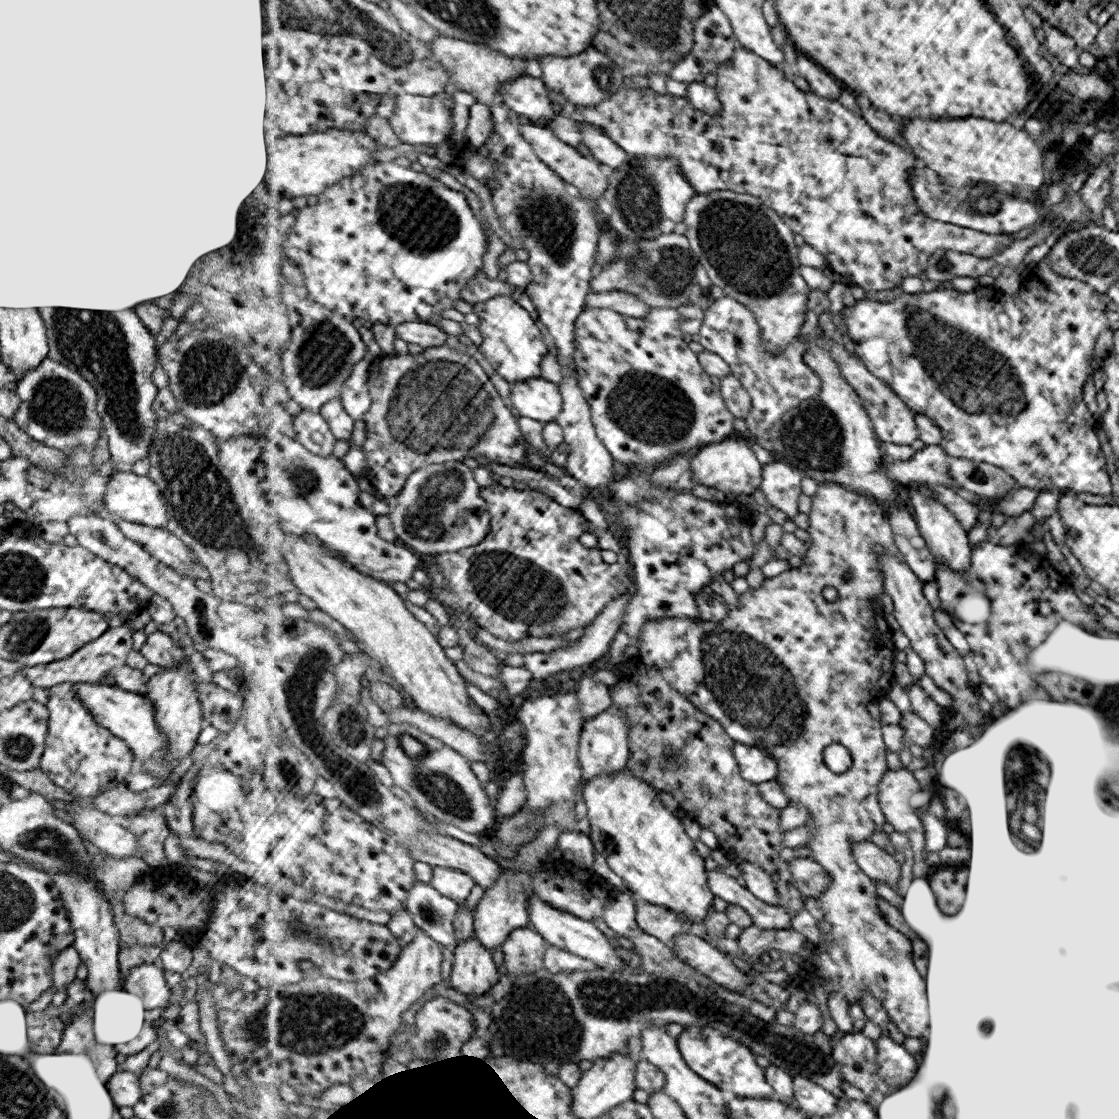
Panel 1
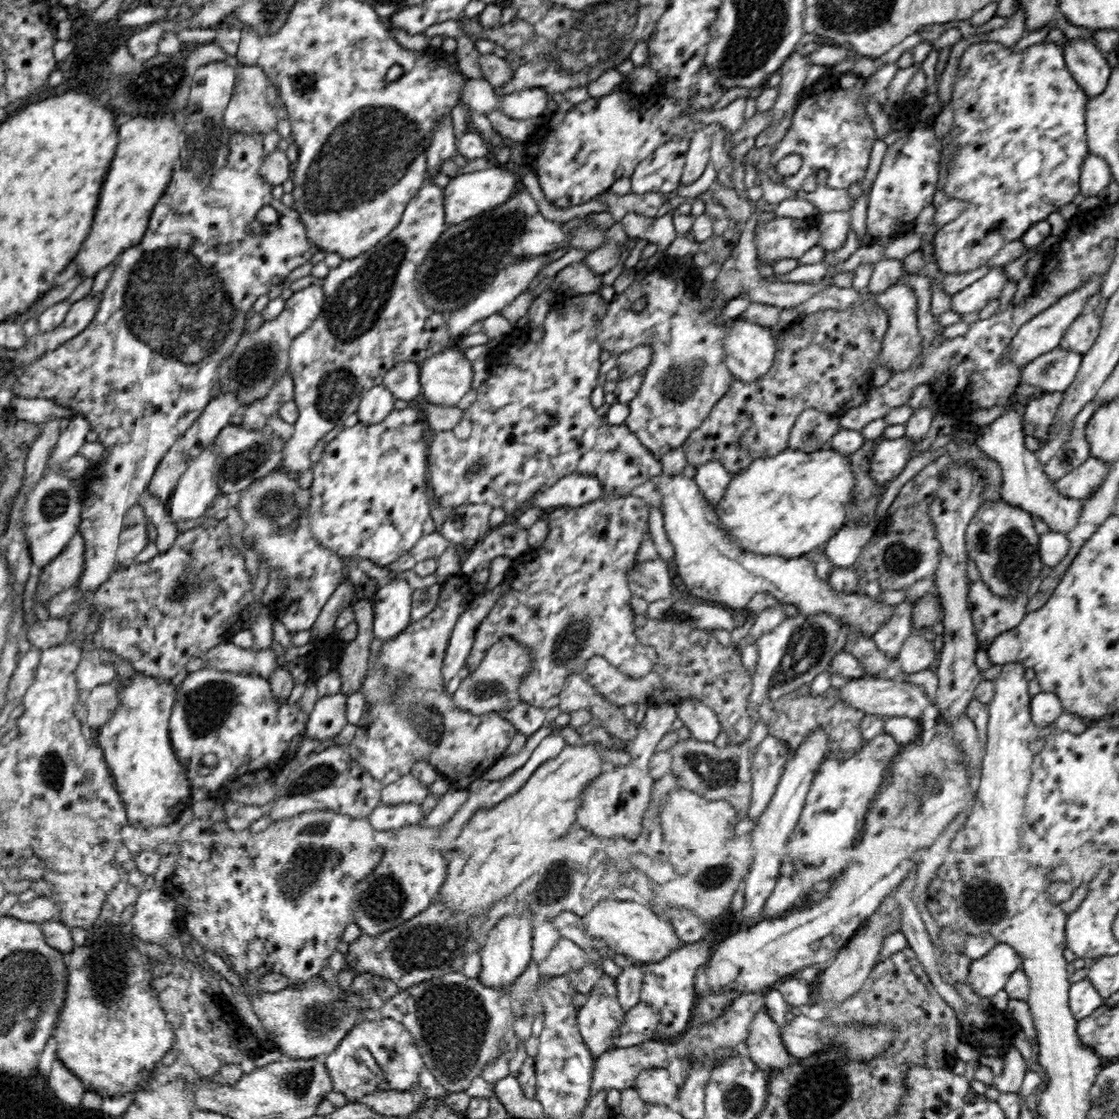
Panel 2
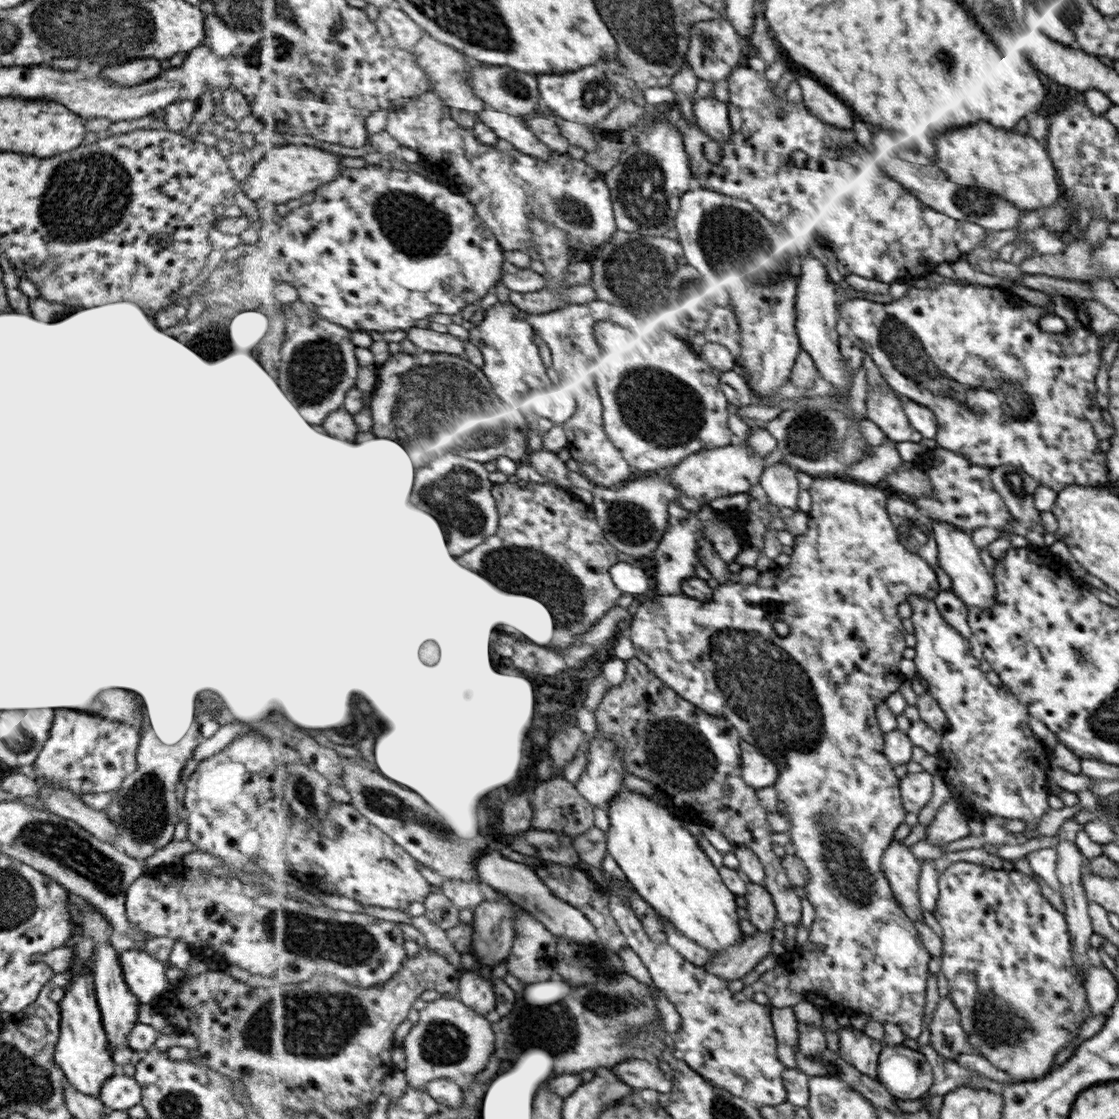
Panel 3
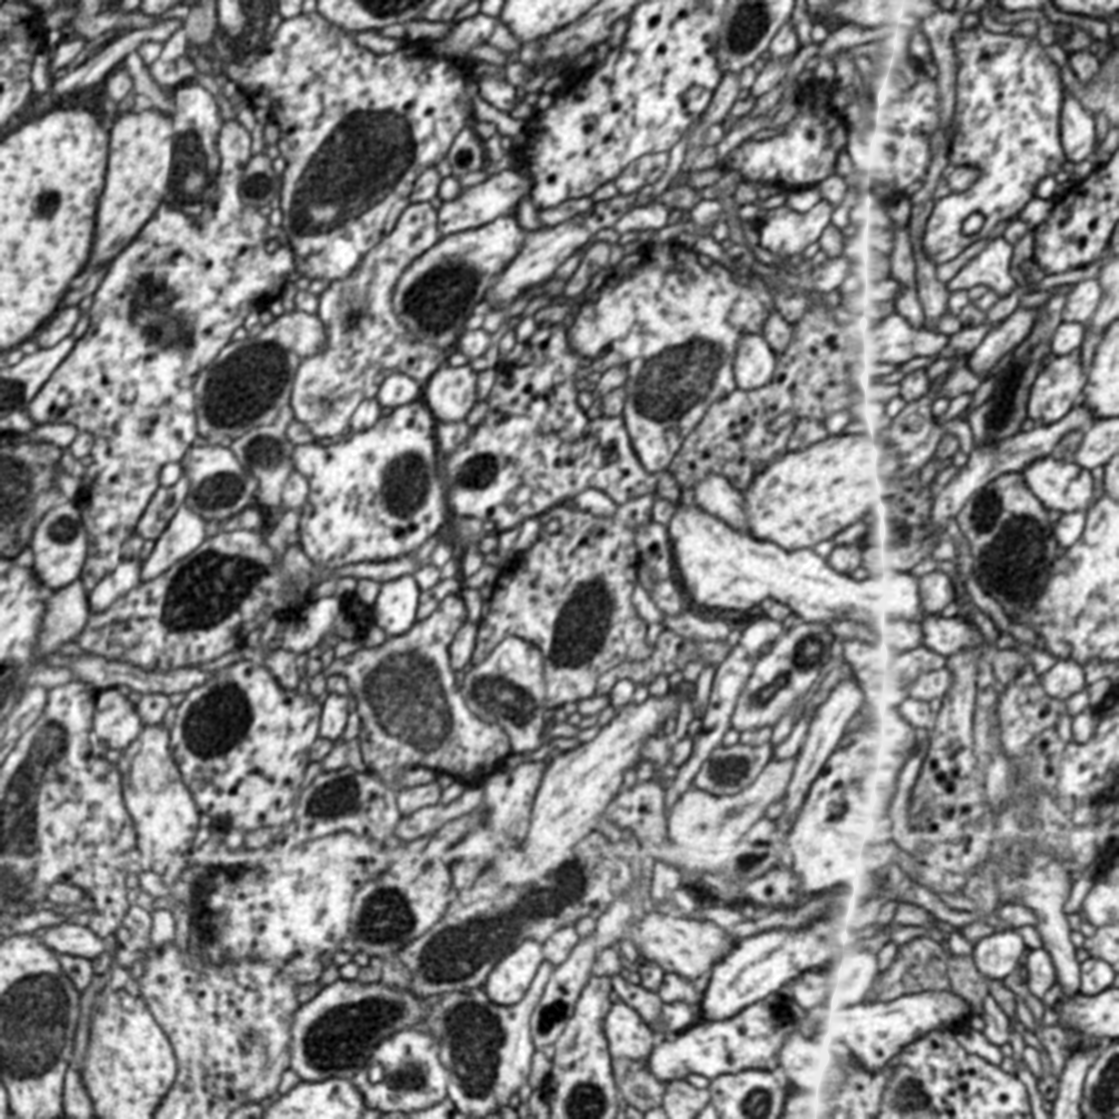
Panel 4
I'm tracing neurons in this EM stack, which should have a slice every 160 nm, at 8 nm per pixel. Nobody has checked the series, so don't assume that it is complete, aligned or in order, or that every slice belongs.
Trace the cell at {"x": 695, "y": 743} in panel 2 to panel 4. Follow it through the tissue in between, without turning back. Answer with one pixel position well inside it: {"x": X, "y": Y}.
{"x": 726, "y": 769}

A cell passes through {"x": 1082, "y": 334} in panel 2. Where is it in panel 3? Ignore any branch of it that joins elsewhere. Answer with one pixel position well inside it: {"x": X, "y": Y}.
{"x": 835, "y": 1106}

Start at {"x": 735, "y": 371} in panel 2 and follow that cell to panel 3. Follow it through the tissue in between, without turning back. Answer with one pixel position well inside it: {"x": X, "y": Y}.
{"x": 758, "y": 770}

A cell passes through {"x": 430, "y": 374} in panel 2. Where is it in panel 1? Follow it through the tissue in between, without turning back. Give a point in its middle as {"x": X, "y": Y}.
{"x": 731, "y": 466}

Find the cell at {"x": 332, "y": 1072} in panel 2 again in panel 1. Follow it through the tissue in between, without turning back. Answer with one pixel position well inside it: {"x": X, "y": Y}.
{"x": 58, "y": 409}

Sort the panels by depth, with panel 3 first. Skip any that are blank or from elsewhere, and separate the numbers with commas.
3, 1, 4, 2

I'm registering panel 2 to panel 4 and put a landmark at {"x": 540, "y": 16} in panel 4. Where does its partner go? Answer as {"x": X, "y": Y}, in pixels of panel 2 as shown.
{"x": 560, "y": 9}

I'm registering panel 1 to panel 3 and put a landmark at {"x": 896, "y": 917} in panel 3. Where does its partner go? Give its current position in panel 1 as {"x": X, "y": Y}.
{"x": 891, "y": 920}

